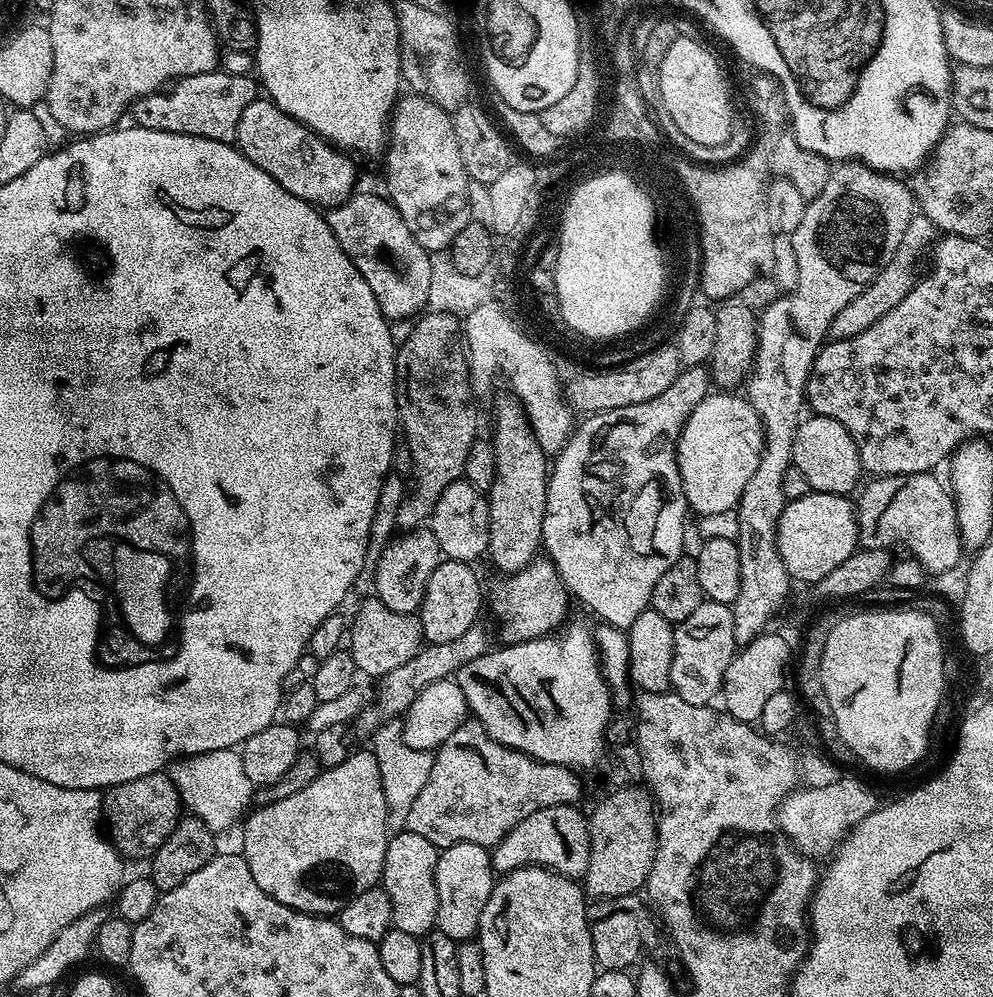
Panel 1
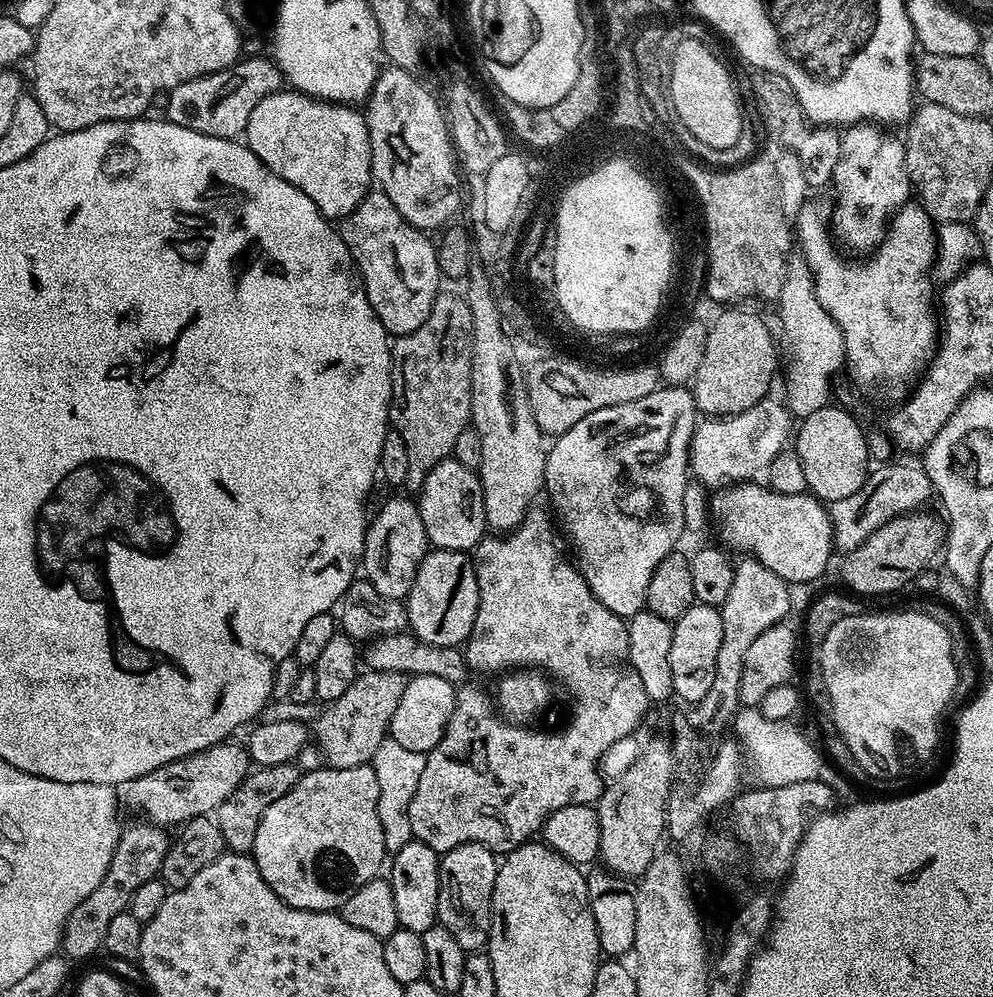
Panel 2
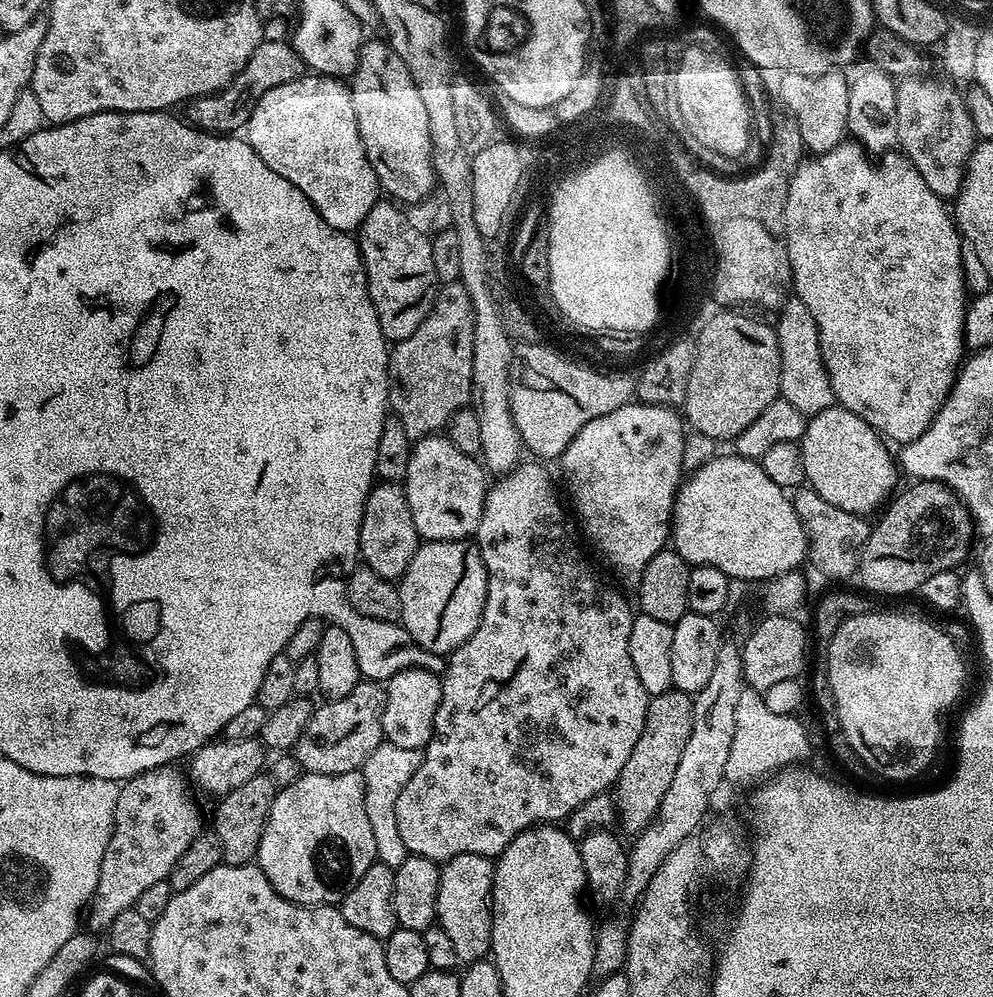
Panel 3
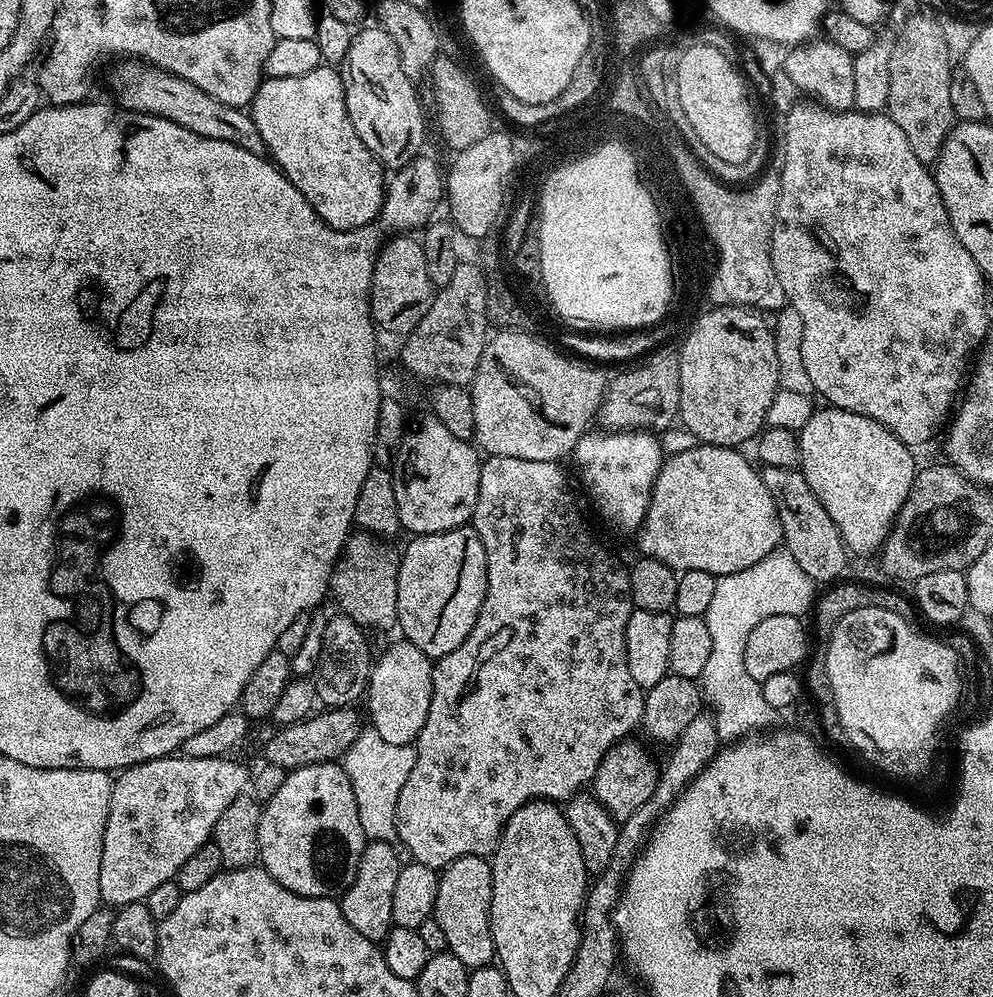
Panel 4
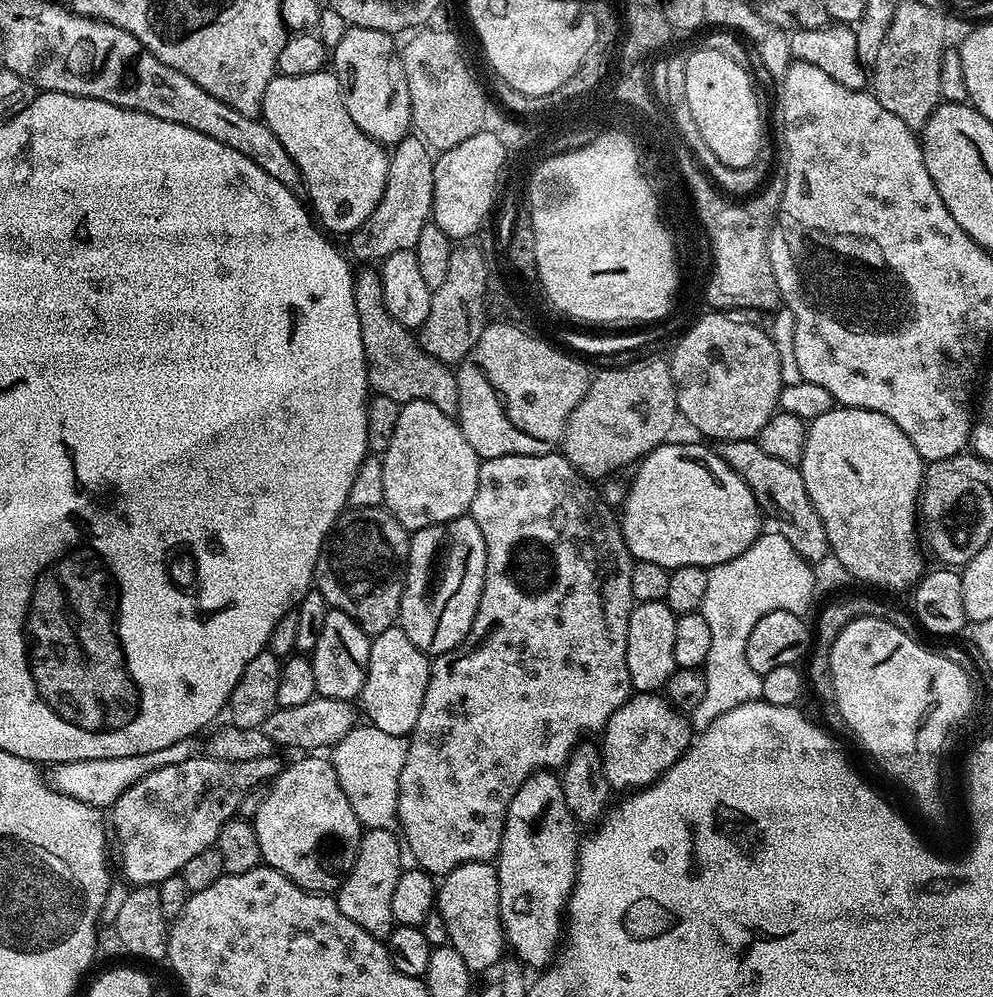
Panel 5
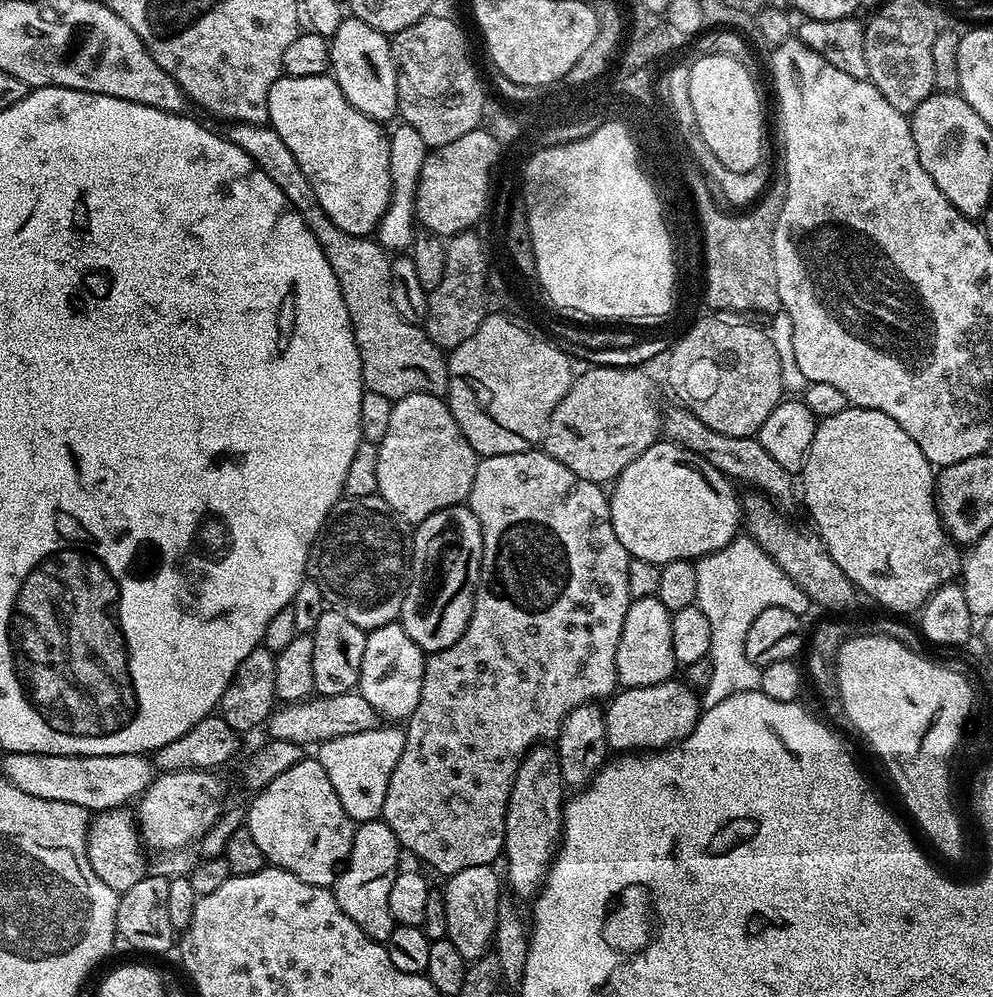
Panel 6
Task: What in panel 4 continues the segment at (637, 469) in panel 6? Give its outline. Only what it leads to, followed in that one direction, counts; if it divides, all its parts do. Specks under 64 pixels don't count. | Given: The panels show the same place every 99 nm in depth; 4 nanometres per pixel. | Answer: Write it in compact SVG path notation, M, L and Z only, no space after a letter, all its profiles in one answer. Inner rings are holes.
M697 443L695 447L684 448L681 452L674 453L673 456L671 453L665 459L664 465L660 467L660 473L652 487L652 497L650 498L650 506L646 510L644 525L638 529L641 548L639 551L643 555L654 557L658 562L666 562L666 566L676 569L677 573L686 570L706 570L706 574L719 578L726 574L734 574L738 570L746 570L746 566L754 566L754 562L760 562L771 552L777 551L782 544L782 529L778 510L774 506L774 498L770 494L770 490L766 490L766 482L762 482L757 465L751 459L748 461L743 456L743 451L735 448L719 448L713 444Z

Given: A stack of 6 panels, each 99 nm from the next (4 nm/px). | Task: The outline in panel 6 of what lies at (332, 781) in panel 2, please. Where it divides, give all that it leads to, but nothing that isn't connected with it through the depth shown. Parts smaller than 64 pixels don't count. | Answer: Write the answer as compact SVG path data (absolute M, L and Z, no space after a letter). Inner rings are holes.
M301 758L253 796L252 804L247 805L246 826L254 834L265 861L285 868L302 882L331 889L348 862L354 821L342 810L342 802L338 802L338 794L334 794L319 759Z

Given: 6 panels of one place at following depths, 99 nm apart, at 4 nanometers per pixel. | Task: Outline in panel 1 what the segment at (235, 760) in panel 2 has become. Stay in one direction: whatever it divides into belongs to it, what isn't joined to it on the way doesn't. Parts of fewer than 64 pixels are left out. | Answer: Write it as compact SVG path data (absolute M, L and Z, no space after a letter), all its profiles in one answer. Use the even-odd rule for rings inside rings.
M163 771L155 772L142 778L134 778L130 782L115 784L107 789L102 796L102 820L106 825L106 835L112 842L113 848L121 857L132 860L147 861L162 846L162 842L176 828L177 822L182 818L182 803L180 794L176 789L171 775Z

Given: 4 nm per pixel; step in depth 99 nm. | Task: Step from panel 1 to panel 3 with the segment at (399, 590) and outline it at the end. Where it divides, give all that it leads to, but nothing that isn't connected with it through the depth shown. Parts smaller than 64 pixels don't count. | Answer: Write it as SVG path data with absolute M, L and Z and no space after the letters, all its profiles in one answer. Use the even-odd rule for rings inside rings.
M380 482L368 491L366 506L360 527L360 554L363 563L383 580L399 581L410 558L414 558L422 538L410 518L410 506L406 502L403 487L396 482Z

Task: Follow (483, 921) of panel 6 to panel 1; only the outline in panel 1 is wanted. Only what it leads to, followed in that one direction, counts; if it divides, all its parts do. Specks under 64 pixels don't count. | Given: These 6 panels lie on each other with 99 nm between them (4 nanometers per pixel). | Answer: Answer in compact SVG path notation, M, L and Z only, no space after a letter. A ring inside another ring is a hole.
M458 842L443 849L436 857L434 882L438 890L436 928L457 942L471 940L480 931L482 906L492 893L494 869L489 849L474 842Z

